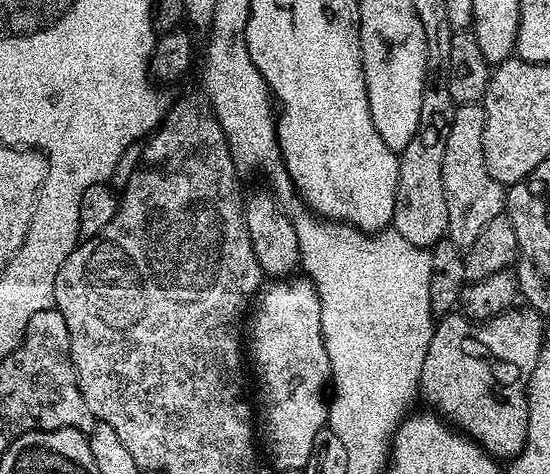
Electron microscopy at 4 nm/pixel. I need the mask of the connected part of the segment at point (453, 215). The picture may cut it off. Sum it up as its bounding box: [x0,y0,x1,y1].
[444,102,506,249]

